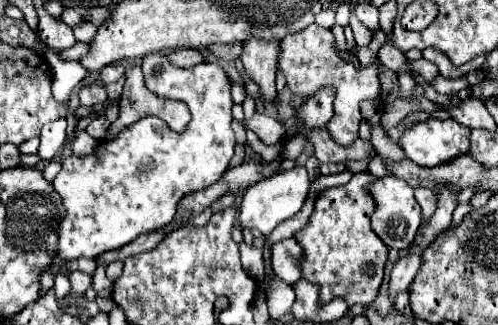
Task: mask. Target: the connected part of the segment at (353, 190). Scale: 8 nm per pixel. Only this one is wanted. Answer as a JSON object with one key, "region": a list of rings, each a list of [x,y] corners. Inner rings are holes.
{"region":[[[363,171],[355,173],[347,185],[321,191],[307,225],[295,233],[295,239],[305,253],[303,277],[321,287],[321,301],[343,297],[349,305],[361,303],[367,307],[377,297],[383,281],[387,247],[371,229],[371,215],[375,213],[377,203],[367,187],[375,179],[375,175]]]}

